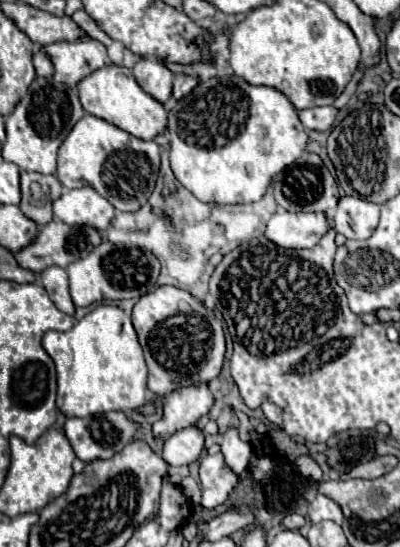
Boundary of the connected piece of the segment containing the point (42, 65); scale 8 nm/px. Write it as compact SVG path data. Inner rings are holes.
M35 51L33 65L35 65L37 75L41 75L41 77L49 77L51 75L51 63L47 63L47 59L43 59L43 53L41 51Z

